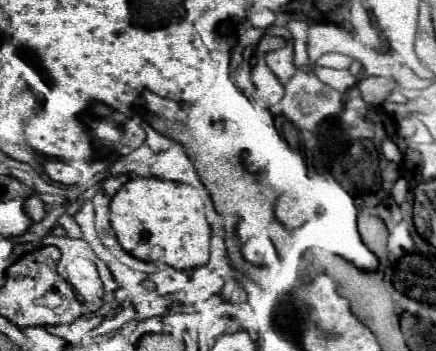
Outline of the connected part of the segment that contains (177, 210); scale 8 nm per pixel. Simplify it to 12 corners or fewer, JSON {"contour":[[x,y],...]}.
{"contour":[[136,177],[110,203],[120,245],[176,269],[208,261],[198,191]]}

